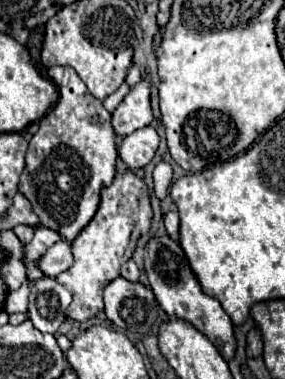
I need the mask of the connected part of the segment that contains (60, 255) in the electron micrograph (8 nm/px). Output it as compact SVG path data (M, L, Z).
M57 241L53 247L47 249L47 253L41 257L39 267L47 277L57 277L61 271L69 269L73 263L71 255L71 243L69 241Z

